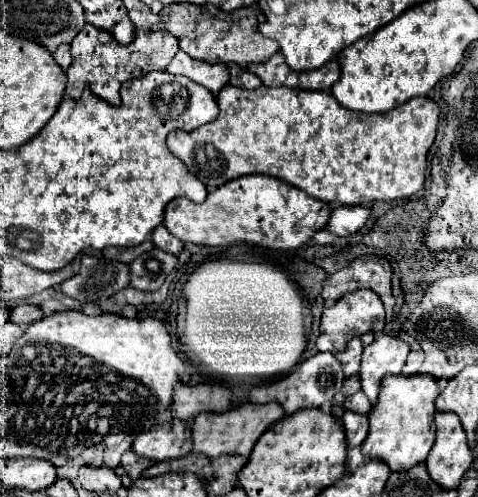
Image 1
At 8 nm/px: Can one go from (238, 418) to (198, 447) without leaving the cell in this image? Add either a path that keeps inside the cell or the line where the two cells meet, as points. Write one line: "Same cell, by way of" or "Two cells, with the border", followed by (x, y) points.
Same cell, by way of (211, 445)

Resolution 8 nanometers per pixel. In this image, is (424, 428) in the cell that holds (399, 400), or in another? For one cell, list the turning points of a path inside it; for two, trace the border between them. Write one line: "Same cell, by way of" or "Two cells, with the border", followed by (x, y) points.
Same cell, by way of (421, 426)

